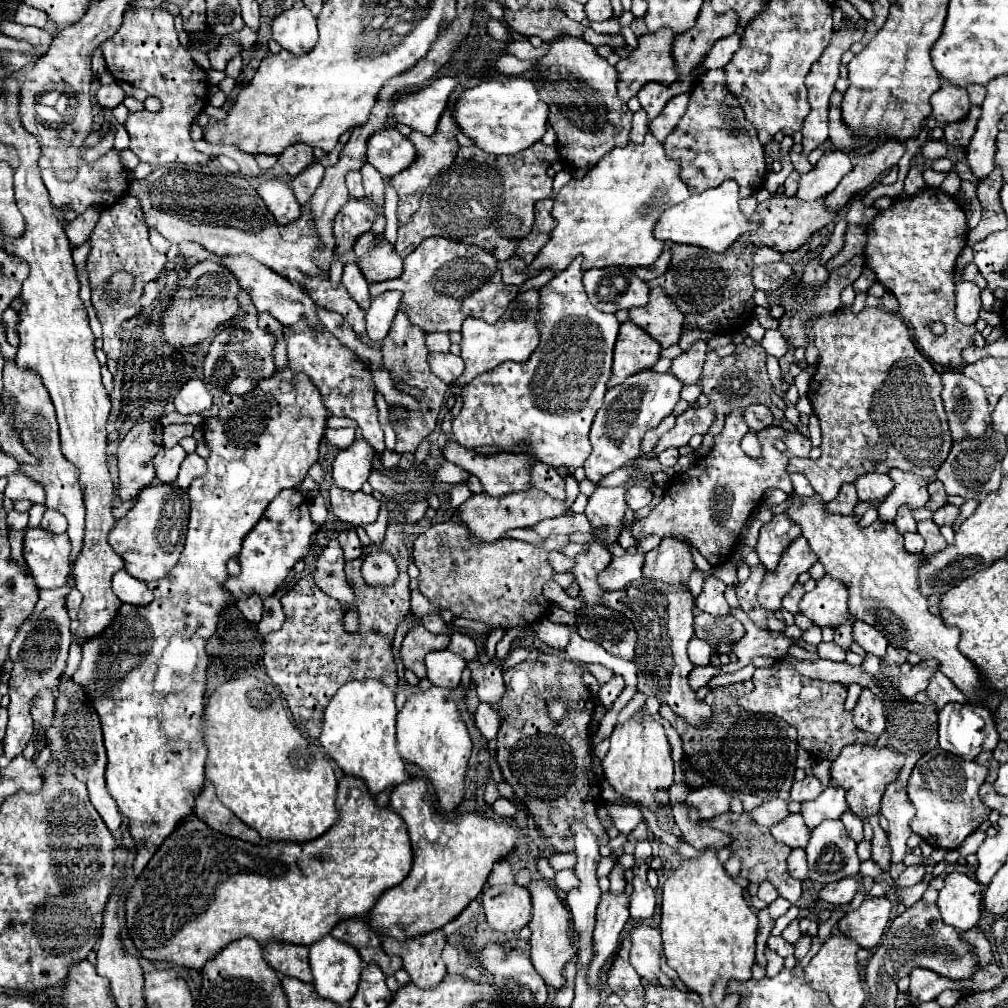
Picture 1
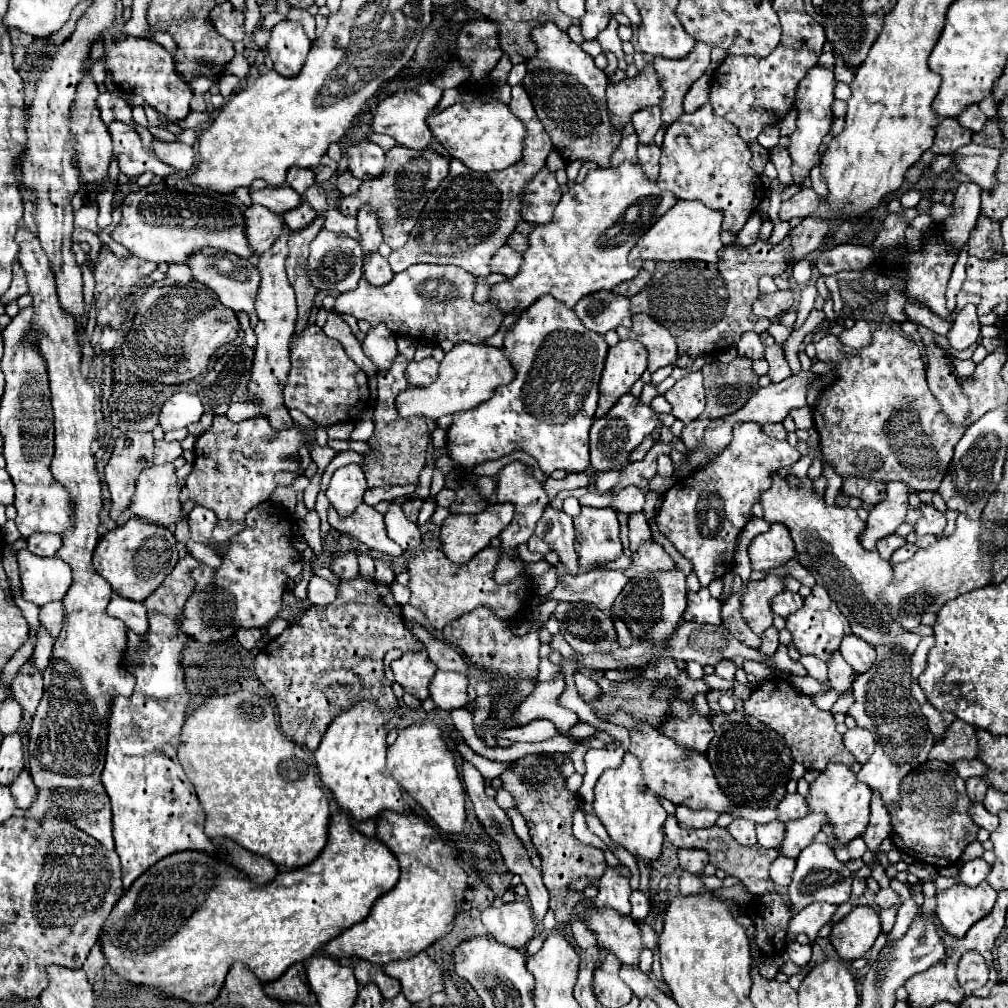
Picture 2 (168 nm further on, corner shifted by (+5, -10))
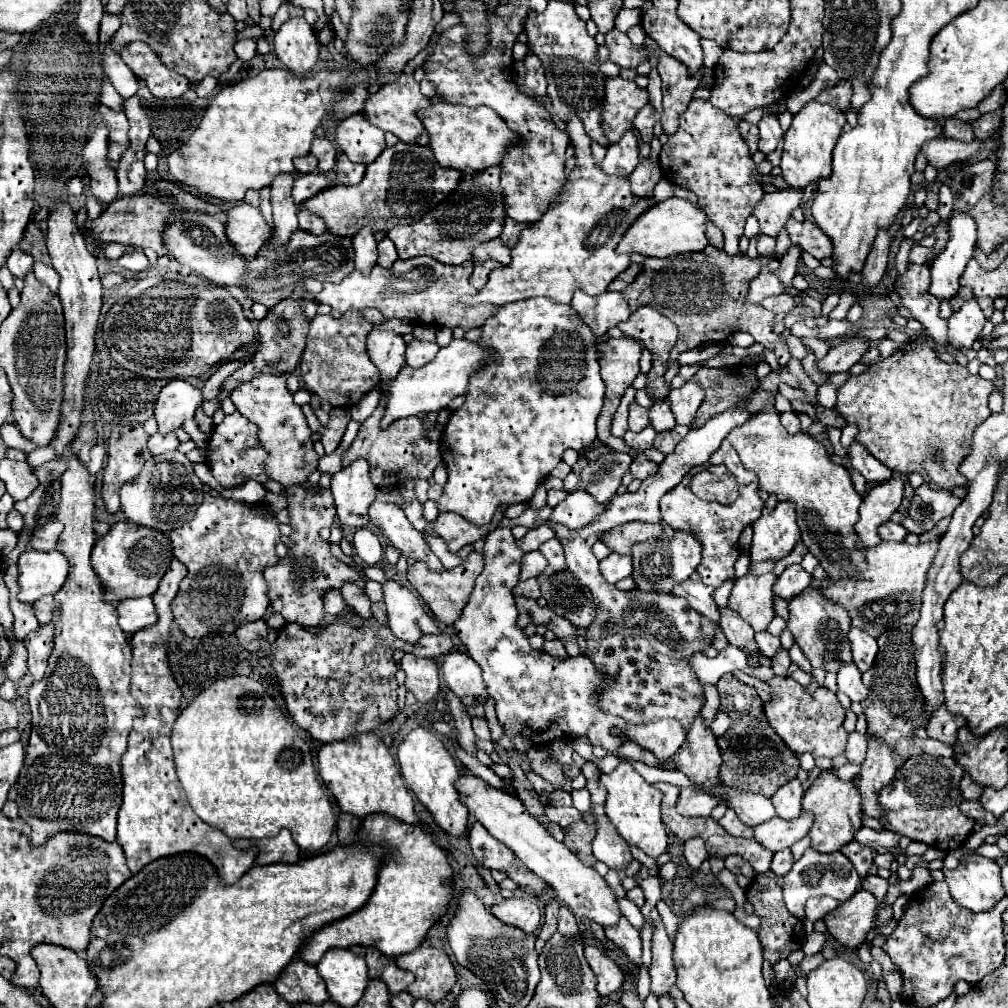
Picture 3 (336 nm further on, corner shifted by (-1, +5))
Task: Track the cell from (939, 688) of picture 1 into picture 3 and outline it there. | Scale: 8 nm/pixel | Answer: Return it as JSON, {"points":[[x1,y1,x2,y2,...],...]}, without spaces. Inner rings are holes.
{"points":[[941,706,939,710,933,712,929,724,927,724,927,734,933,740,939,740,943,744,955,744,955,736,957,730,965,726,965,722,961,720,961,716,955,716,951,712,945,710,945,706]]}

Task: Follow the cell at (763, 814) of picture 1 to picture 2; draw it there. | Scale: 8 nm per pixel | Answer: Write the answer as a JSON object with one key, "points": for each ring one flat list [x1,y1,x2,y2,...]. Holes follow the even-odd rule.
{"points":[[735,819,727,829,729,833,741,843,741,845,755,845,757,843,757,835,755,835,755,821,749,819]]}

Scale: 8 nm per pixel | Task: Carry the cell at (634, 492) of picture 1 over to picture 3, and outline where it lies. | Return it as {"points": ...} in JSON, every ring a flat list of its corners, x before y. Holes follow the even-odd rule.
{"points":[[639,454,633,462,631,462,631,474,637,478,637,480,645,480,647,476,653,476,655,472,659,470,659,466,649,460,645,454]]}

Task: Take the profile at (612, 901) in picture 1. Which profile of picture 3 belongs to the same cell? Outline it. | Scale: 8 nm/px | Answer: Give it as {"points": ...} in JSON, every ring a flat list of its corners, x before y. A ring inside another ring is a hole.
{"points":[[603,804,591,806,591,816,595,818,595,828,597,828,597,834,591,842,595,860,605,862,613,870,627,870,629,862,633,860,629,844,623,842,615,826,609,822,605,814,605,806]]}

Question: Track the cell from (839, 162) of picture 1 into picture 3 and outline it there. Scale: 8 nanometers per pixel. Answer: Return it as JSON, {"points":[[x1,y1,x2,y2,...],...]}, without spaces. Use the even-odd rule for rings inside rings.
{"points":[[793,188,765,194,753,206,753,212,751,212,757,218,761,232,775,238,783,230,783,224,785,224,787,216,791,214,791,210,801,206,801,196,803,196,803,192,793,190]]}

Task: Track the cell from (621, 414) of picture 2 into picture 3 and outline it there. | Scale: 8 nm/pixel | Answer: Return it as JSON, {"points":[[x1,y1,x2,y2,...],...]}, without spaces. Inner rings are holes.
{"points":[[631,404,629,408,629,430,631,432,641,432,643,428,649,426,649,416,647,416,647,408,641,408,639,404]]}

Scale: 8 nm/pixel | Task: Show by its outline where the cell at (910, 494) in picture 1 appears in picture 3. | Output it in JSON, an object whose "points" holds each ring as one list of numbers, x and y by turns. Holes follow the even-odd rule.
{"points":[[891,478,873,486,865,496,859,508,861,518,855,522,855,534,859,536,857,548,871,548,881,542,877,528,891,518,893,512,901,506,903,500,903,480]]}

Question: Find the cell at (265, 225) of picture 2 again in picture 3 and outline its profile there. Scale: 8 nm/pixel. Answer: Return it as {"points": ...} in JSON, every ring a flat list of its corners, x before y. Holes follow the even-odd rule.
{"points":[[239,202,237,206,229,208,225,216,227,240,233,244,235,252,239,252,239,256,253,258,271,236,271,228,265,224,261,212,245,202]]}

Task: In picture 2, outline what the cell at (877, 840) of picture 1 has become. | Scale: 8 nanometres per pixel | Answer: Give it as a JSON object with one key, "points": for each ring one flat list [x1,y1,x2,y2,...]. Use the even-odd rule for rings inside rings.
{"points":[[873,795,873,799,871,799,871,821,869,821,869,825,861,837,867,843,869,851,875,853,879,849,881,841,889,835,891,835,889,813,885,811,885,805,881,803,881,799,877,799,877,795]]}

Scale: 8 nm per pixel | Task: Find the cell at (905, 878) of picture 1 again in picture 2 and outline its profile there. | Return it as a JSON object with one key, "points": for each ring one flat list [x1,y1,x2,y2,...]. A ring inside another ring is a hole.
{"points":[[891,887,881,889,881,891,877,893,877,897,875,897,875,903,877,903,879,907,883,907,883,909,893,907,897,901,899,901,899,893,897,893,897,891,893,891]]}

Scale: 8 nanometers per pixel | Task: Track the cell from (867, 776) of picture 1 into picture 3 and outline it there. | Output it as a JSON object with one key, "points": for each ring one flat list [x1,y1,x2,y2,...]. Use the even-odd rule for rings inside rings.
{"points":[[823,772,801,800,803,812,813,812,813,826,809,830,811,848,817,852,831,854,841,850,855,838,855,832,861,828,861,796,853,780,839,780,831,772]]}

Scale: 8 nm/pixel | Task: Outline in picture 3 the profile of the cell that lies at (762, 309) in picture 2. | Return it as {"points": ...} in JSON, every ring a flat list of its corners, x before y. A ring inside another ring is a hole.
{"points":[[777,294,777,296,765,298,761,302,761,306,767,308,767,310,771,310,771,312,775,312,775,314,787,314,795,306,795,300,789,294]]}

